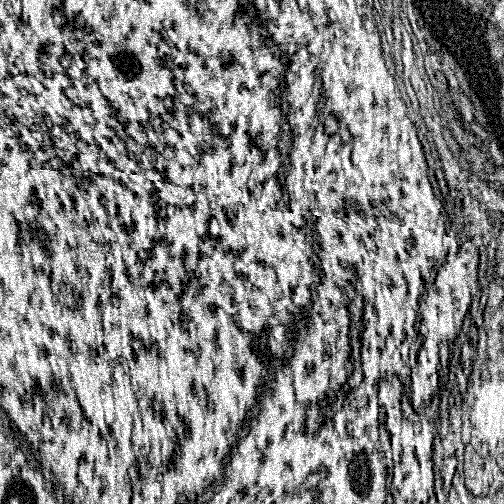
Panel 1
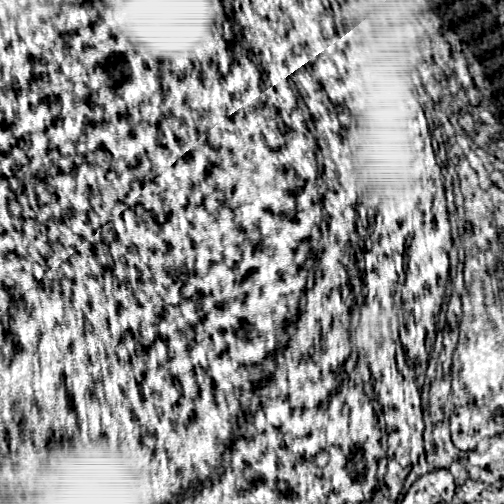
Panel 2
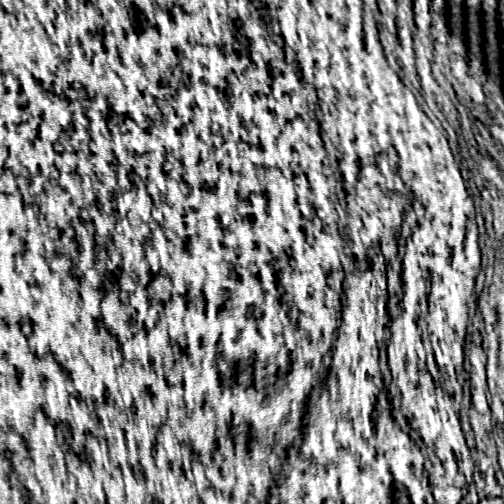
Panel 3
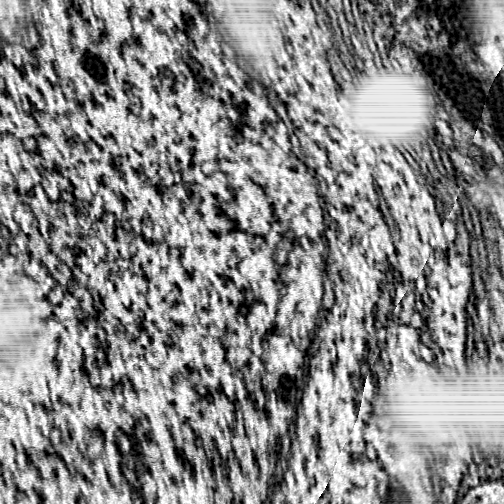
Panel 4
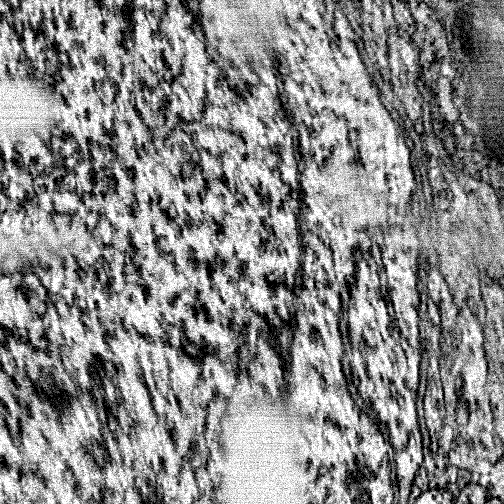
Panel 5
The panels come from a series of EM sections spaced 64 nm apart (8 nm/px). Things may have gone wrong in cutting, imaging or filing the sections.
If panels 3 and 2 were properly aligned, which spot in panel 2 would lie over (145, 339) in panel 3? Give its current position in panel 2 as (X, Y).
(112, 291)

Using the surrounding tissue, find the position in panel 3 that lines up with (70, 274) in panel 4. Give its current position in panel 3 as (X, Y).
(91, 224)

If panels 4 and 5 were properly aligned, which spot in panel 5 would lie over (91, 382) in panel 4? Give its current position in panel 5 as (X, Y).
(57, 314)

